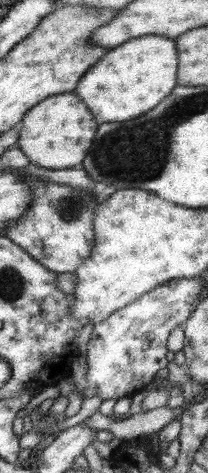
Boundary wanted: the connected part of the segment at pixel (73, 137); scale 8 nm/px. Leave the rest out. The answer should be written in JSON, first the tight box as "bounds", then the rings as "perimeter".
{"bounds":[18,92,98,169],"perimeter":[[[72,92],[56,95],[44,99],[24,114],[23,121],[18,124],[18,147],[30,163],[44,169],[72,169],[74,165],[84,161],[86,151],[94,141],[98,123],[82,101]]]}

